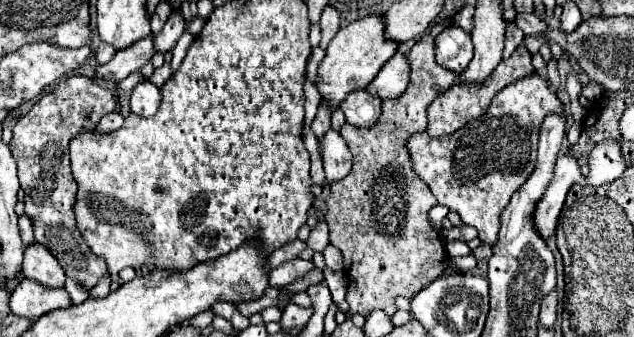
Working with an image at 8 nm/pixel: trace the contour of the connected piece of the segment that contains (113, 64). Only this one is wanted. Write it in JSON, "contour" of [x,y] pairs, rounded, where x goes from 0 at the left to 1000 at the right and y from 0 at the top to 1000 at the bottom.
{"contour":[[[241,104],[219,116],[216,128],[210,128],[210,139],[203,139],[197,151],[185,151],[172,187],[153,193],[153,205],[150,205],[153,228],[166,228],[172,240],[191,246],[200,223],[207,223],[210,211],[219,211],[229,187],[235,187],[238,163],[244,163]]]}

